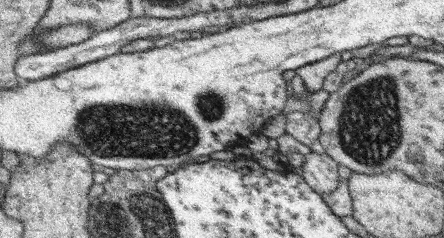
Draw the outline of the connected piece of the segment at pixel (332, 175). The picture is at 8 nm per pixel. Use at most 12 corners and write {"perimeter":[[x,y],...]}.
{"perimeter":[[310,152],[300,168],[321,195],[342,180],[339,163],[327,152]]}

